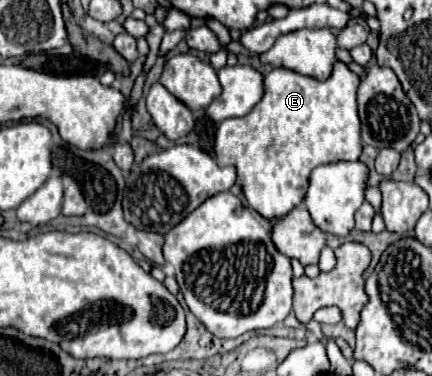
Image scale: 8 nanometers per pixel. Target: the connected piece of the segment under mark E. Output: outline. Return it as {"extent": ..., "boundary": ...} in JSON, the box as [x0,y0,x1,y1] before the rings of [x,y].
{"extent":[214,60,362,218],"boundary":[[[336,60],[332,74],[326,80],[312,76],[302,76],[288,68],[272,68],[264,76],[264,96],[262,100],[242,118],[228,118],[218,126],[214,152],[220,166],[236,166],[238,182],[246,194],[250,208],[254,208],[264,218],[280,218],[298,206],[308,188],[310,172],[320,164],[334,162],[356,162],[362,152],[360,140],[360,120],[356,110],[356,90],[360,76],[348,68],[342,60]]]}

